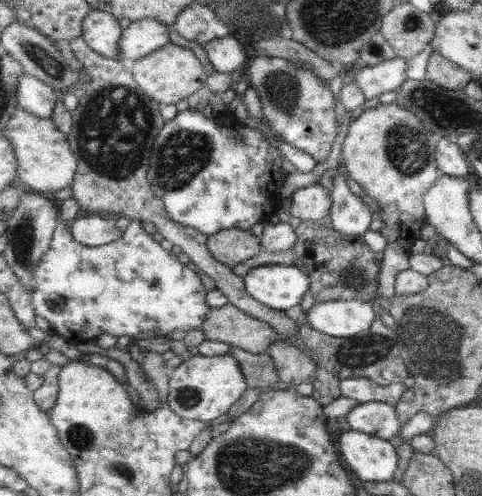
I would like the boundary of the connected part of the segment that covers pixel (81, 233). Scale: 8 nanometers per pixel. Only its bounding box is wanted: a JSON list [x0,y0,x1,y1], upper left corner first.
[72,214,124,247]

